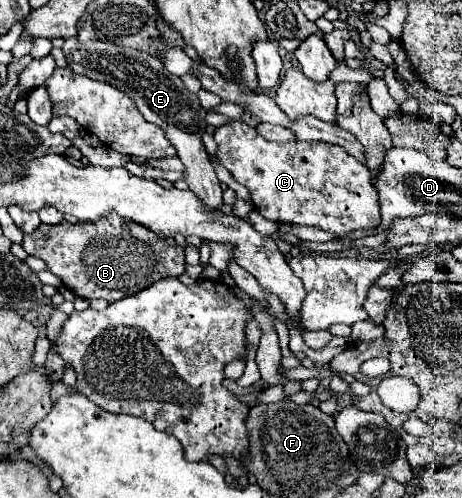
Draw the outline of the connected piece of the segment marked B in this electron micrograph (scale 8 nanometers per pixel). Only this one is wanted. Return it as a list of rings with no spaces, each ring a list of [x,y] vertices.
[[[115,212],[93,222],[41,224],[37,232],[23,236],[23,248],[29,256],[41,258],[47,270],[57,274],[77,296],[85,300],[103,298],[109,304],[133,296],[155,280],[179,276],[185,270],[183,248],[177,248],[173,238],[161,238],[141,224],[119,220]]]

